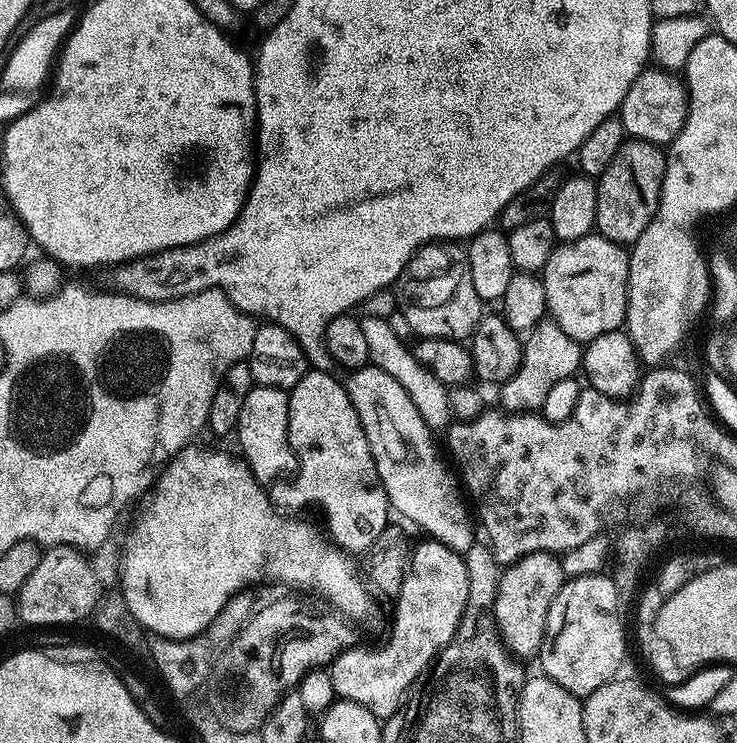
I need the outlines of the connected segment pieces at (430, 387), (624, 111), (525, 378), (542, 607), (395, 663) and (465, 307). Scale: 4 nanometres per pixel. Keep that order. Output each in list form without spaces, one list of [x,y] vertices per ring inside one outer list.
[[[365,315],[360,320],[360,325],[362,334],[366,338],[366,350],[370,364],[386,371],[402,386],[402,389],[406,390],[406,394],[414,402],[415,409],[431,429],[447,429],[452,420],[452,411],[446,385],[438,378],[434,378],[434,374],[430,370],[426,370],[426,366],[422,366],[422,362],[418,362],[415,351],[409,345],[408,348],[404,345],[407,344],[405,337],[394,334],[388,319],[383,320],[377,316]]]
[[[656,66],[649,67],[630,86],[619,106],[618,115],[629,137],[657,146],[671,144],[688,118],[688,93],[681,77]]]
[[[545,318],[532,327],[523,337],[524,353],[520,369],[499,385],[499,407],[508,414],[536,414],[543,409],[546,394],[557,382],[573,379],[582,368],[582,348],[562,326],[558,326],[550,318]]]
[[[555,552],[526,554],[501,571],[500,593],[494,609],[496,626],[509,652],[521,661],[539,657],[550,606],[565,579],[561,557]]]
[[[422,539],[420,545],[410,552],[410,563],[404,573],[404,581],[400,587],[400,595],[395,597],[396,617],[392,620],[392,633],[388,641],[377,652],[368,648],[345,647],[330,665],[330,682],[334,682],[337,697],[350,702],[358,702],[358,706],[366,706],[370,714],[378,718],[387,718],[400,711],[409,695],[412,683],[420,675],[429,671],[430,665],[440,655],[440,651],[454,638],[458,630],[458,622],[466,610],[468,583],[466,582],[466,566],[464,557],[459,552],[447,548],[438,540]]]
[[[433,242],[423,245],[413,252],[412,257],[408,259],[408,264],[402,270],[398,281],[398,310],[406,318],[406,322],[410,322],[413,333],[417,337],[423,338],[429,336],[435,340],[459,340],[467,341],[471,337],[472,332],[478,326],[481,316],[485,315],[486,304],[478,298],[477,292],[474,290],[474,282],[470,282],[470,262],[468,261],[468,253],[459,243],[456,242]]]

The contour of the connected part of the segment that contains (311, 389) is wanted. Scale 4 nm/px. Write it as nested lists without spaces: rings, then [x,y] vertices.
[[[309,370],[299,382],[288,392],[290,406],[290,422],[288,437],[290,446],[296,452],[298,475],[292,488],[271,489],[273,504],[321,504],[328,515],[328,528],[331,539],[349,554],[367,553],[372,543],[382,534],[382,530],[390,523],[390,505],[387,492],[379,480],[378,468],[371,456],[370,443],[363,433],[362,422],[359,421],[354,403],[347,396],[345,385],[331,372]]]

